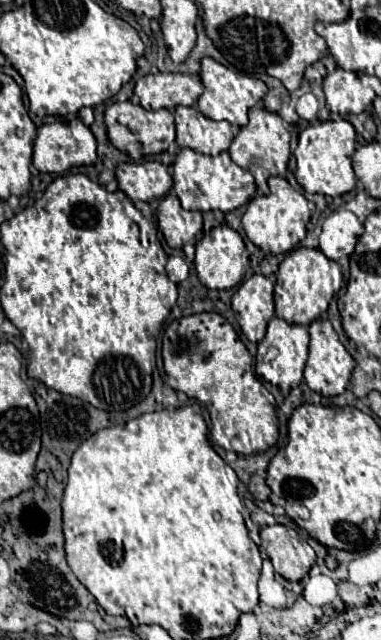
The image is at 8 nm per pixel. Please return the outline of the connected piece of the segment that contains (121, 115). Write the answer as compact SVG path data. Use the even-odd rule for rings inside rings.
M114 102L106 108L104 118L106 118L110 142L118 150L128 152L132 158L140 158L146 154L160 154L167 150L176 138L174 116L164 108L147 111L132 102Z

